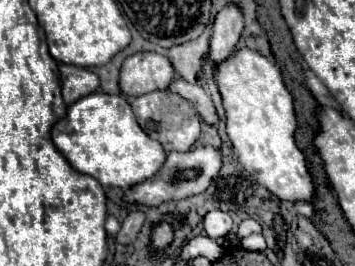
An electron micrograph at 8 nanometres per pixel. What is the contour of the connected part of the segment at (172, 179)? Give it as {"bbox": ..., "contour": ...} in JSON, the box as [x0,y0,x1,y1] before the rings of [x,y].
{"bbox":[125,146,223,206],"contour":[[[199,146],[199,148],[187,150],[187,152],[169,152],[163,168],[153,178],[145,180],[143,184],[129,188],[125,192],[125,200],[139,202],[145,206],[157,206],[167,200],[181,200],[181,198],[189,198],[193,194],[201,194],[209,188],[213,178],[219,174],[221,166],[223,166],[223,156],[221,156],[221,150],[215,146]]]}

